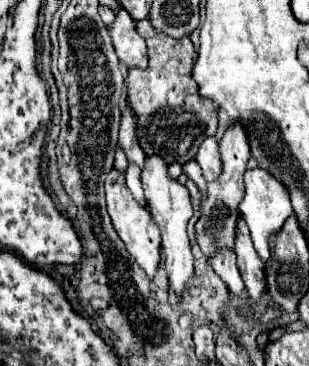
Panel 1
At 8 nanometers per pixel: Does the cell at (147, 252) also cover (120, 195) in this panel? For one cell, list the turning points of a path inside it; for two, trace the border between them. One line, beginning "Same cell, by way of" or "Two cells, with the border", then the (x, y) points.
Same cell, by way of (131, 225)

